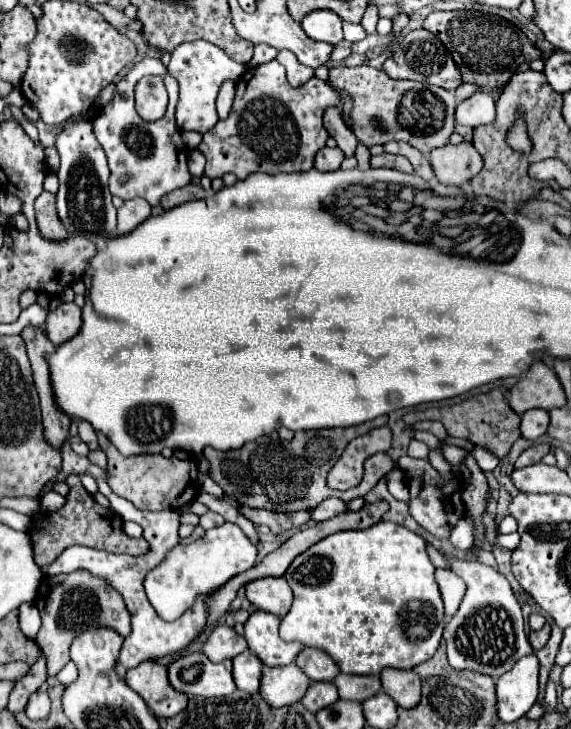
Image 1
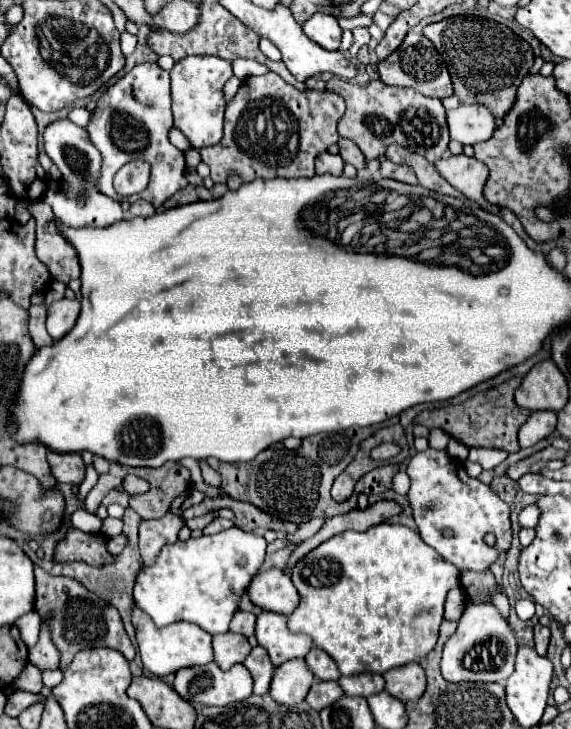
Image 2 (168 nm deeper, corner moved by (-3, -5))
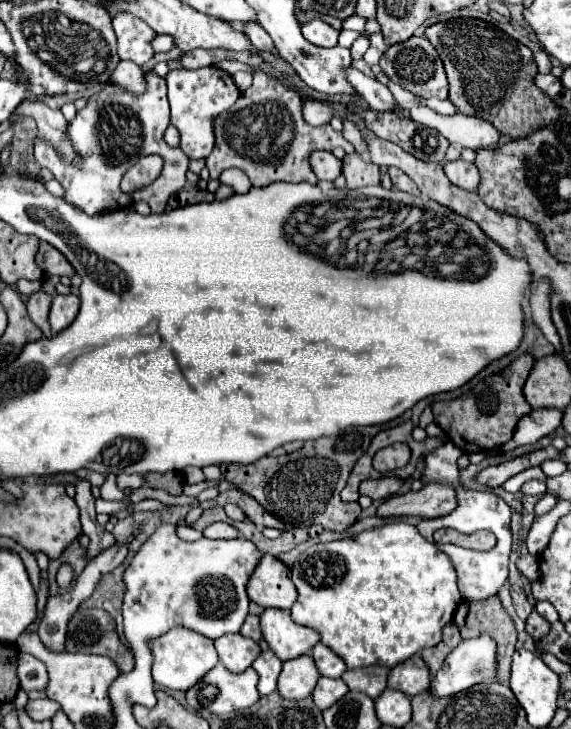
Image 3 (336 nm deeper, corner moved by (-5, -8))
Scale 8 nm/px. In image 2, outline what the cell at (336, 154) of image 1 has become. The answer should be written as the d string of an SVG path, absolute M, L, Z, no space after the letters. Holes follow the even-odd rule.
M324 152L316 158L316 174L334 174L334 176L340 176L342 174L342 168L344 168L344 162L342 158L336 154L330 154L330 152Z

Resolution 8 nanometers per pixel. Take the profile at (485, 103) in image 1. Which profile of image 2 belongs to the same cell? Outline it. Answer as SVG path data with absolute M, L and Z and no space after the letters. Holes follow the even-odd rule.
M458 106L456 110L446 112L450 138L460 144L478 144L486 142L494 132L494 116L486 106Z

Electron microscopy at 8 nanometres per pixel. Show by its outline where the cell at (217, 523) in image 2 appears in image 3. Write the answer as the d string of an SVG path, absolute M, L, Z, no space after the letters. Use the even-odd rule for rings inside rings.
M212 523L204 529L204 537L208 537L208 539L236 539L238 531L230 523Z

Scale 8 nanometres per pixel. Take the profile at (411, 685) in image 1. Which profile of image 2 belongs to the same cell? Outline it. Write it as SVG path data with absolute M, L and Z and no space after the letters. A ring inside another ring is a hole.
M418 662L388 670L382 676L386 680L386 692L394 698L400 698L402 702L418 700L418 696L422 696L426 690L426 676Z

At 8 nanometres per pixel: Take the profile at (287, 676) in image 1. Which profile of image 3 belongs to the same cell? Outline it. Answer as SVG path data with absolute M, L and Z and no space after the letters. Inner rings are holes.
M300 655L282 665L282 673L278 677L278 693L284 699L300 701L310 697L320 673L310 655Z

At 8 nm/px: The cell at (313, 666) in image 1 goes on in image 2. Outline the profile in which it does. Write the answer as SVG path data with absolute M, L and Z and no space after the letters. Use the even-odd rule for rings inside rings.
M312 648L306 654L306 664L310 666L310 670L314 672L318 680L338 680L340 678L336 662L320 648Z

